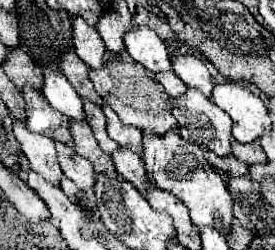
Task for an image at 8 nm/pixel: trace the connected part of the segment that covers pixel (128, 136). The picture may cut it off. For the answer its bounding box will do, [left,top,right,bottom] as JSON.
[102,103,140,155]

